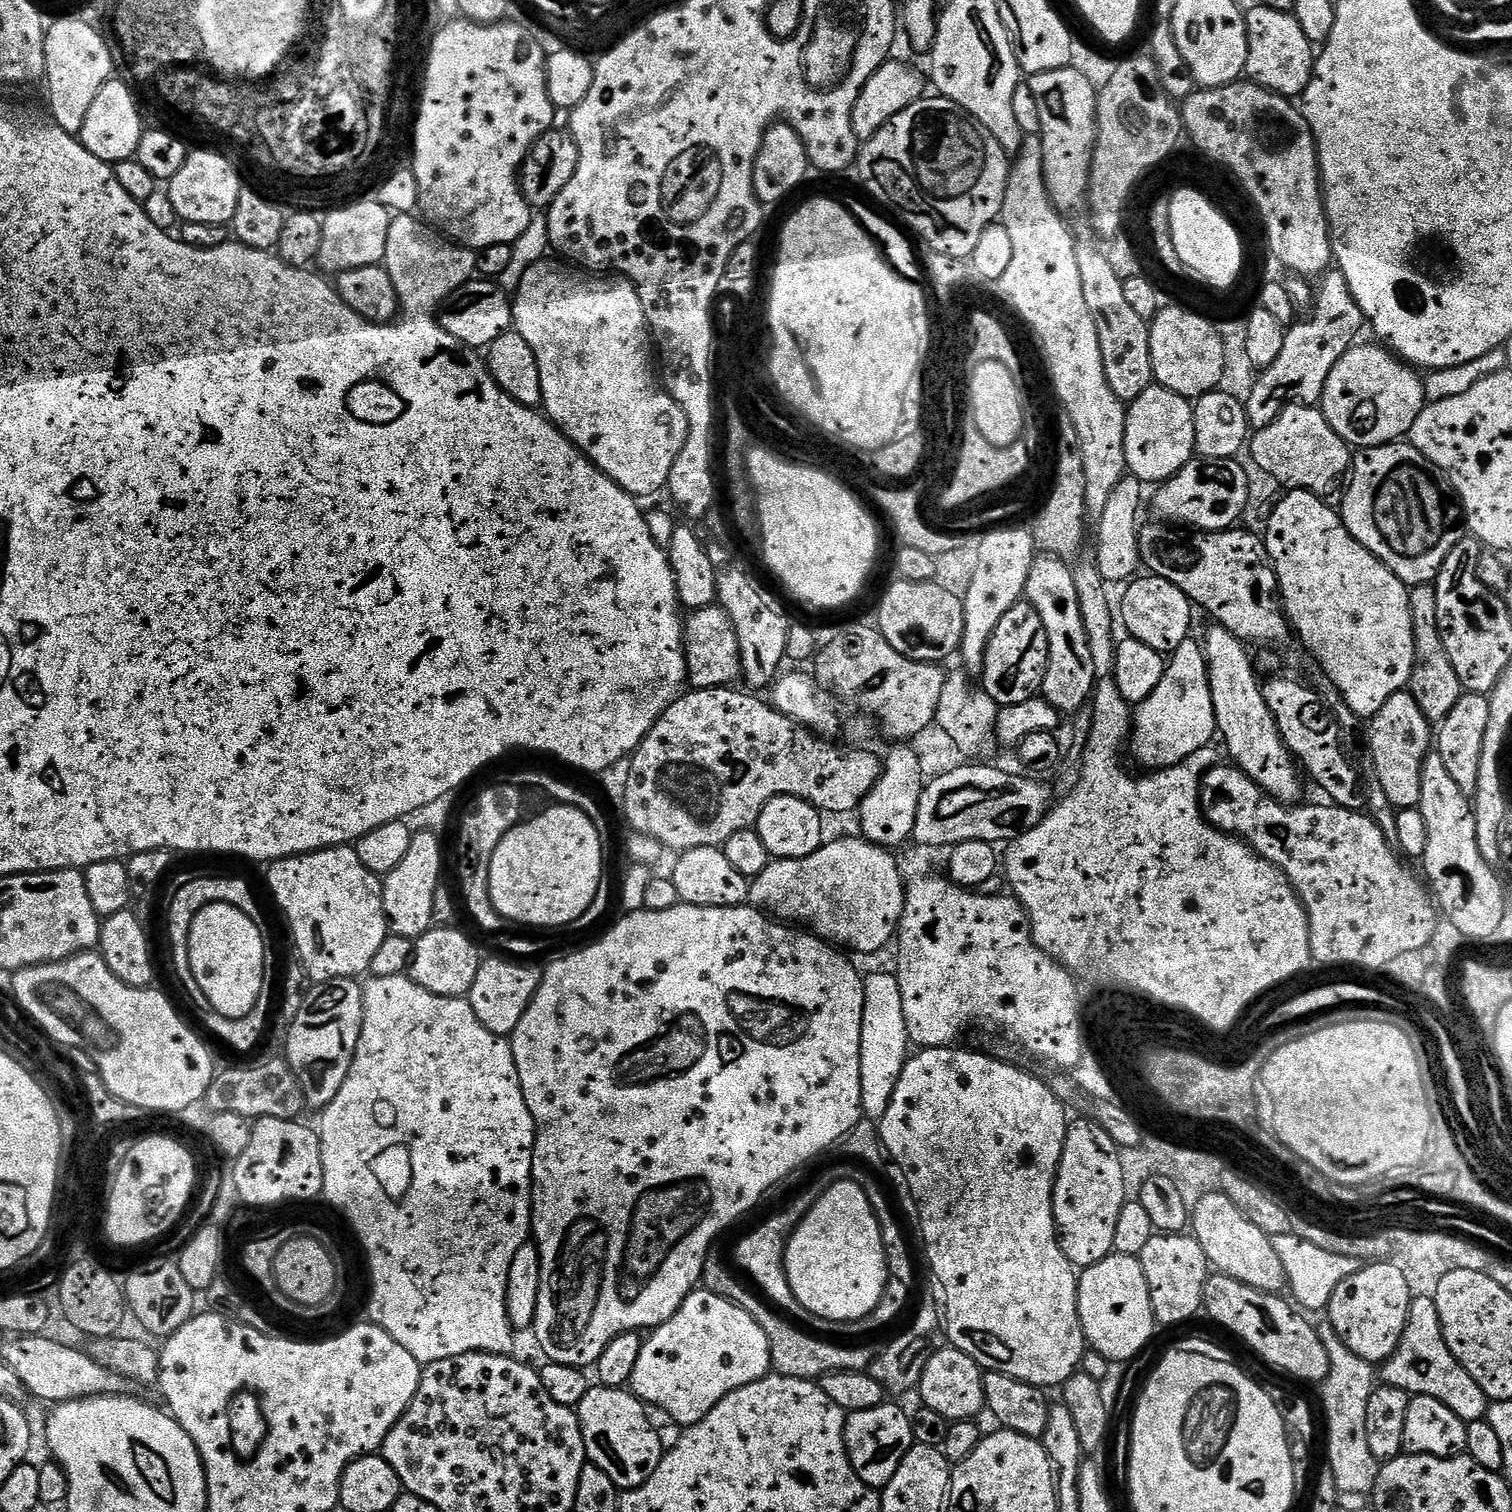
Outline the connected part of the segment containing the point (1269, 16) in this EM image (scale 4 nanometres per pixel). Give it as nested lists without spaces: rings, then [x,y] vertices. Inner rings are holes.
[[[1253,6],[1252,9],[1249,7],[1246,12],[1246,30],[1248,31],[1248,57],[1244,70],[1247,79],[1266,90],[1277,92],[1279,96],[1303,97],[1308,83],[1312,81],[1314,45],[1310,42],[1310,38],[1306,38],[1306,34],[1302,34],[1302,26],[1298,26],[1295,16],[1290,12],[1279,12],[1259,6]]]

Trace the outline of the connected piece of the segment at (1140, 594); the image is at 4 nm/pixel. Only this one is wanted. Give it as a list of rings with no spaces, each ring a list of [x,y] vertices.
[[[1144,574],[1141,580],[1133,579],[1131,583],[1124,589],[1124,597],[1121,598],[1120,604],[1118,600],[1118,616],[1124,619],[1124,628],[1131,639],[1142,642],[1146,646],[1150,646],[1155,652],[1161,654],[1171,654],[1174,650],[1178,650],[1178,646],[1182,646],[1182,642],[1189,639],[1192,628],[1192,612],[1194,613],[1194,605],[1189,600],[1188,595],[1182,590],[1178,590],[1178,586],[1174,586],[1170,582],[1166,582],[1166,578],[1158,578],[1151,574]]]

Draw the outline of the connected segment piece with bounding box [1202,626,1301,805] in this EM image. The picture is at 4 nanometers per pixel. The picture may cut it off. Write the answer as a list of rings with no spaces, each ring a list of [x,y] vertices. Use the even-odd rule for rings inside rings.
[[[1212,626],[1212,629],[1210,629],[1209,632],[1205,634],[1205,636],[1202,636],[1202,647],[1204,650],[1204,656],[1208,659],[1208,677],[1210,678],[1212,697],[1214,698],[1214,710],[1216,711],[1216,726],[1218,729],[1218,736],[1221,741],[1224,739],[1224,744],[1226,747],[1228,747],[1229,754],[1232,755],[1231,763],[1235,765],[1235,767],[1239,768],[1240,771],[1246,773],[1246,775],[1249,776],[1250,779],[1254,781],[1263,792],[1267,794],[1267,796],[1273,796],[1275,800],[1279,800],[1280,803],[1287,805],[1291,805],[1293,802],[1299,801],[1296,799],[1298,799],[1300,796],[1301,769],[1298,767],[1297,761],[1294,759],[1294,756],[1294,761],[1292,761],[1292,756],[1290,753],[1288,753],[1288,748],[1286,745],[1284,745],[1283,738],[1280,737],[1281,725],[1278,723],[1268,700],[1265,698],[1261,685],[1259,683],[1256,685],[1256,672],[1254,669],[1252,669],[1252,660],[1250,657],[1248,657],[1247,650],[1244,649],[1247,648],[1245,641],[1239,640],[1238,637],[1234,635],[1234,633],[1228,632],[1224,628],[1221,628],[1219,626]]]

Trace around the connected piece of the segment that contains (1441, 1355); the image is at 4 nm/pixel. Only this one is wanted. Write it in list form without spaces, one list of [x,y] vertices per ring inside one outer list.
[[[1431,1296],[1412,1297],[1406,1330],[1394,1354],[1384,1361],[1382,1371],[1383,1383],[1398,1386],[1412,1396],[1438,1398],[1438,1402],[1450,1406],[1450,1410],[1454,1410],[1454,1414],[1458,1414],[1458,1418],[1465,1422],[1487,1417],[1490,1403],[1488,1395],[1484,1393],[1482,1386],[1478,1386],[1478,1382],[1474,1382],[1474,1378],[1470,1378],[1458,1358],[1454,1358],[1444,1337],[1442,1322],[1438,1318],[1438,1306]]]

